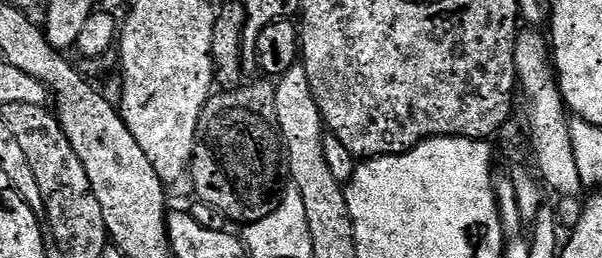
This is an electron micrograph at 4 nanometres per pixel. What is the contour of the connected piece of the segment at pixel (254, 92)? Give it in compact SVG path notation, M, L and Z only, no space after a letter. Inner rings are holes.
M257 78L249 84L243 83L241 86L231 87L229 90L222 90L222 93L211 95L209 102L204 106L204 110L200 114L200 122L196 130L196 142L194 143L194 157L190 159L190 167L188 176L194 179L194 192L201 203L212 206L216 210L220 210L226 215L227 221L234 220L239 226L247 224L255 224L260 222L260 218L268 218L268 214L272 214L278 207L282 205L282 193L288 183L287 177L284 175L284 165L286 164L286 150L282 142L282 131L280 130L280 122L276 118L276 98L274 97L275 85L269 79Z

